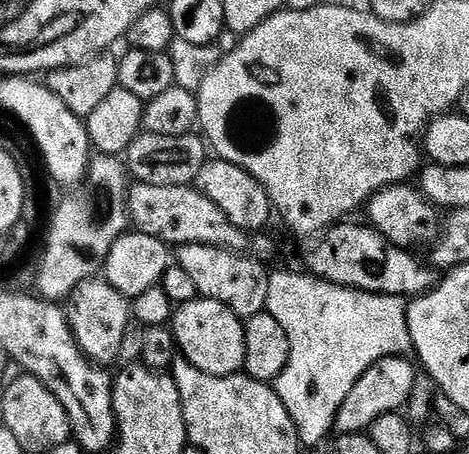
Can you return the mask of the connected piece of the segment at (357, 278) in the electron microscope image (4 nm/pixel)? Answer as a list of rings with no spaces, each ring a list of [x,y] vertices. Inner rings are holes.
[[[370,227],[359,240],[347,240],[347,244],[335,244],[335,252],[327,248],[323,256],[319,256],[319,277],[323,282],[330,281],[342,288],[351,288],[363,293],[395,295],[411,297],[424,295],[431,291],[432,269],[424,265],[406,248],[401,248],[391,240],[387,240],[380,232]],[[339,252],[339,256],[335,256]],[[339,260],[339,264],[335,264]]]

